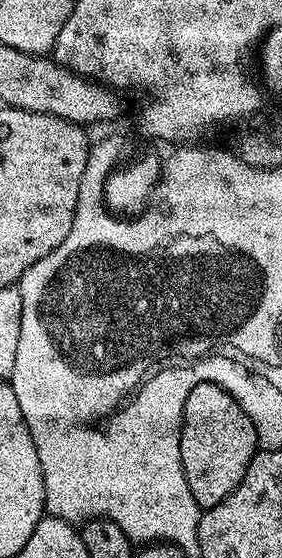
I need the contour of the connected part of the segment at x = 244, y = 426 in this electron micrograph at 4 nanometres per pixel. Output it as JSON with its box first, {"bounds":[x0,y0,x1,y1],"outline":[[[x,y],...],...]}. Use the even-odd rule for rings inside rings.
{"bounds":[180,384,259,510],"outline":[[[198,384],[190,391],[182,411],[180,458],[188,478],[188,490],[205,510],[224,502],[240,486],[255,452],[259,451],[256,426],[244,414],[238,397],[218,384]]]}

